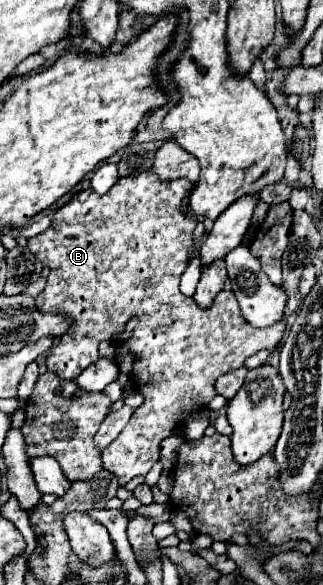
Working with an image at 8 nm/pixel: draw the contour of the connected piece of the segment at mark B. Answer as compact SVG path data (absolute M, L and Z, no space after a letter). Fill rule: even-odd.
M152 171L120 177L118 183L114 183L114 187L104 195L98 195L92 189L76 193L66 205L58 209L52 225L44 233L28 239L28 249L44 267L50 269L46 287L36 297L36 307L44 313L60 313L74 321L70 331L60 335L60 339L50 347L46 355L46 367L62 379L76 379L78 373L82 373L100 357L98 343L104 339L128 347L134 359L130 381L144 397L144 403L134 409L134 415L122 433L110 443L108 449L102 451L104 467L118 477L120 485L126 485L132 477L146 475L152 469L152 465L158 461L160 441L176 433L176 429L182 427L192 411L206 407L206 403L218 395L214 391L214 383L220 375L242 367L244 361L260 349L272 351L284 333L282 321L266 329L252 327L242 317L232 291L220 291L210 307L198 307L192 297L180 293L178 285L184 269L188 267L196 227L196 217L192 213L184 215L180 207L182 199L190 193L192 187L194 183L186 179L164 183ZM132 315L136 315L140 323L132 331L132 337L122 339L126 323Z

